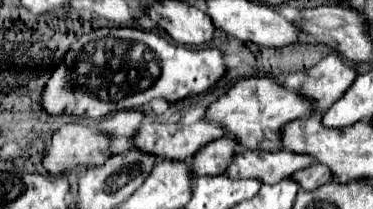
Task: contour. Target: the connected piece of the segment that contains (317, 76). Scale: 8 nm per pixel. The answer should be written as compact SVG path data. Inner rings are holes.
M329 53L315 67L311 67L309 77L299 89L305 97L313 97L317 101L315 113L327 111L335 101L339 101L345 91L357 79L357 71L349 67L341 55Z

